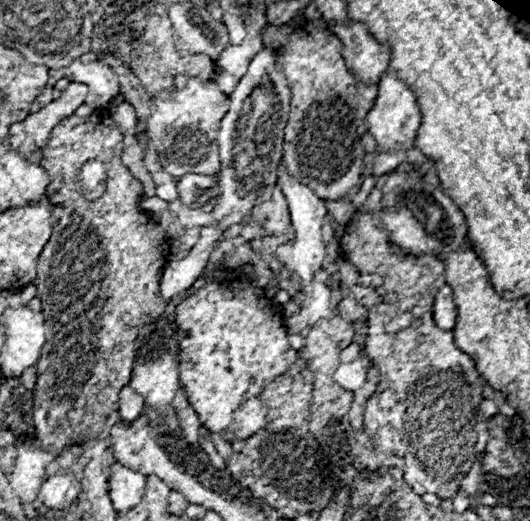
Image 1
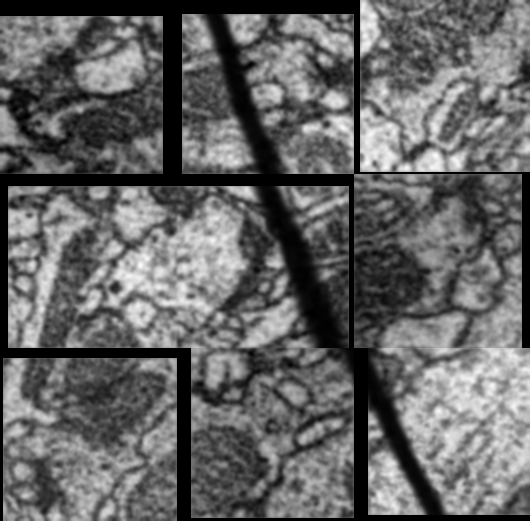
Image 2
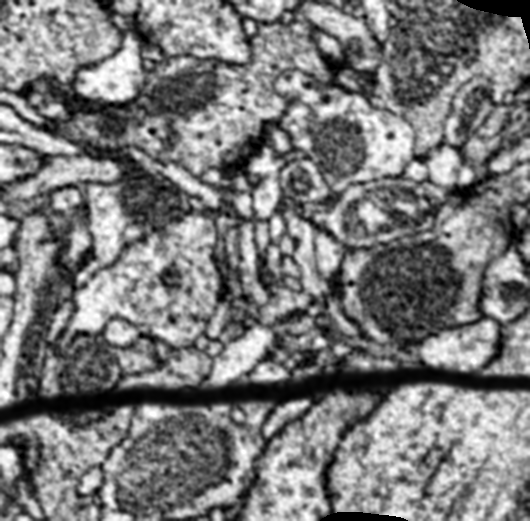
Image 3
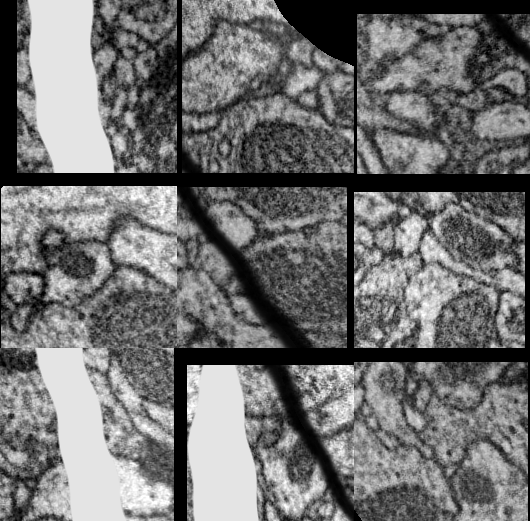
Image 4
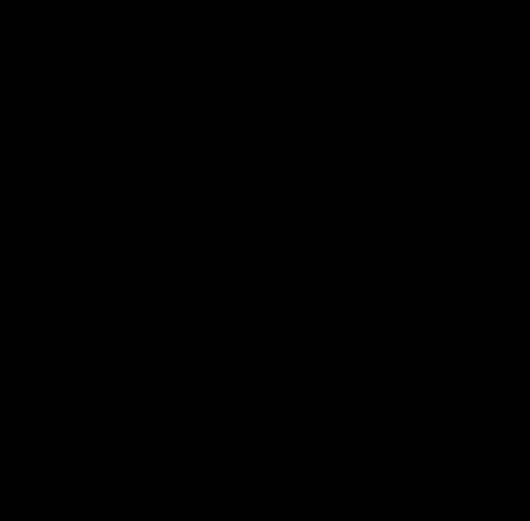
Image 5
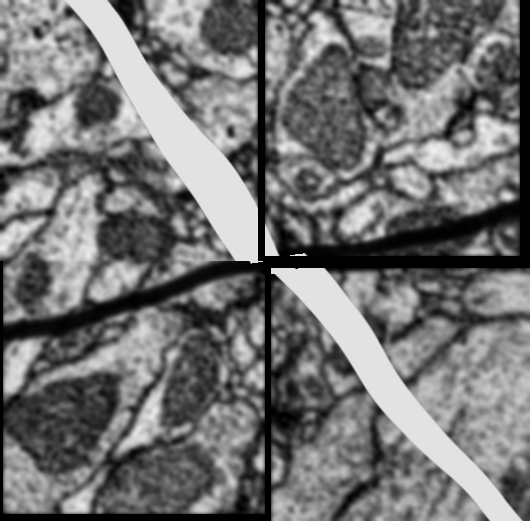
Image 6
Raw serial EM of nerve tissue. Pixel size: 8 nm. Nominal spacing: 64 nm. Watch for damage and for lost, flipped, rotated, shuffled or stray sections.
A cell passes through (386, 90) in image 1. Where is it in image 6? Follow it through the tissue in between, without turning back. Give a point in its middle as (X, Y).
(516, 292)

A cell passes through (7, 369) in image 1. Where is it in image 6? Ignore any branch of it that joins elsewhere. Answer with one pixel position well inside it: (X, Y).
(88, 120)

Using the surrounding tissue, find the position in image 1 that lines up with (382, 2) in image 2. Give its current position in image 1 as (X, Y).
(64, 50)

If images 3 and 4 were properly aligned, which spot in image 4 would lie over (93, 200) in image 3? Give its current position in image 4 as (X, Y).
(380, 81)

